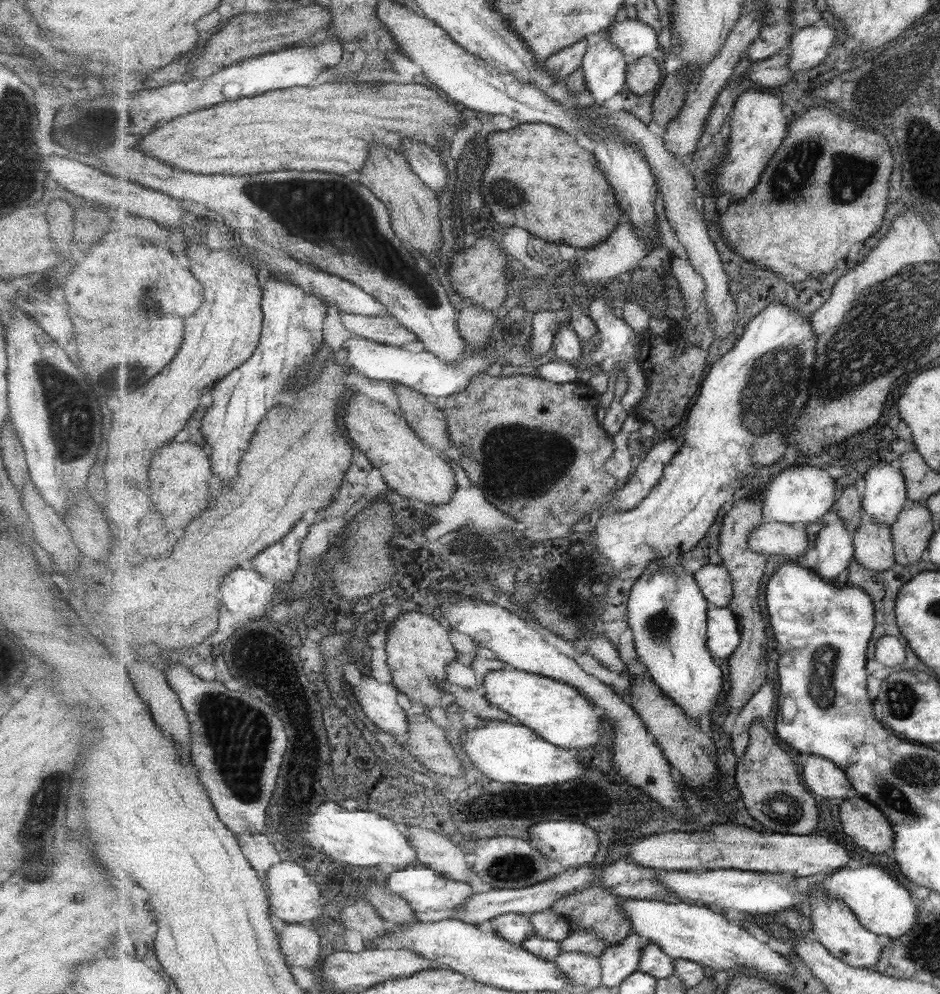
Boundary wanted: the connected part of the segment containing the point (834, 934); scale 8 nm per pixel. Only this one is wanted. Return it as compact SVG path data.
M822 889L814 890L810 893L808 901L811 916L812 932L819 937L819 941L843 962L854 966L855 968L865 968L867 970L875 970L875 966L881 960L883 954L883 944L879 942L878 934L871 932L865 925L861 924L858 916L855 915L849 906L840 899L833 899L827 895Z

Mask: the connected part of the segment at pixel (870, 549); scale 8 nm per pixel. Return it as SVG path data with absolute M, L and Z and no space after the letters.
M891 464L872 466L864 474L864 496L862 498L862 523L854 532L854 560L873 571L889 570L895 566L895 544L892 540L892 524L899 518L899 513L906 509L911 500L908 498L905 475L900 468Z

